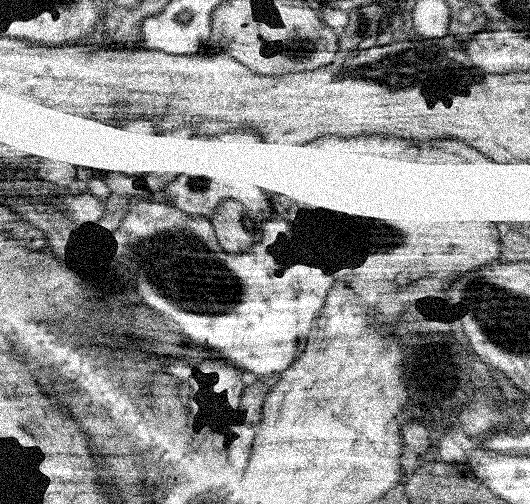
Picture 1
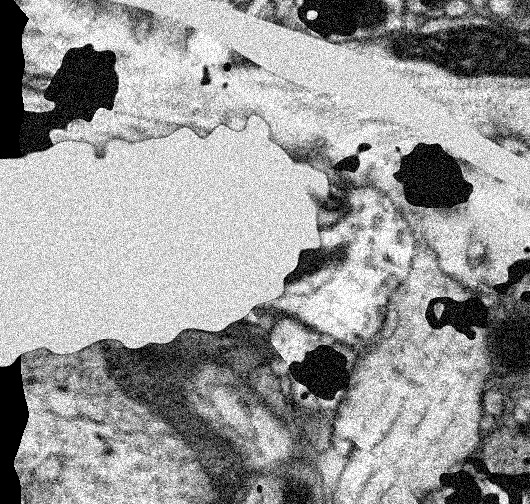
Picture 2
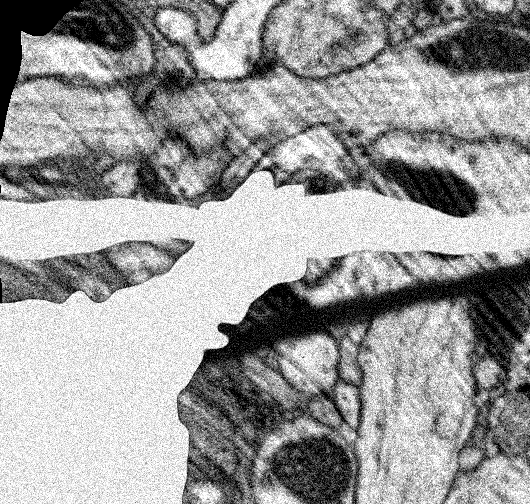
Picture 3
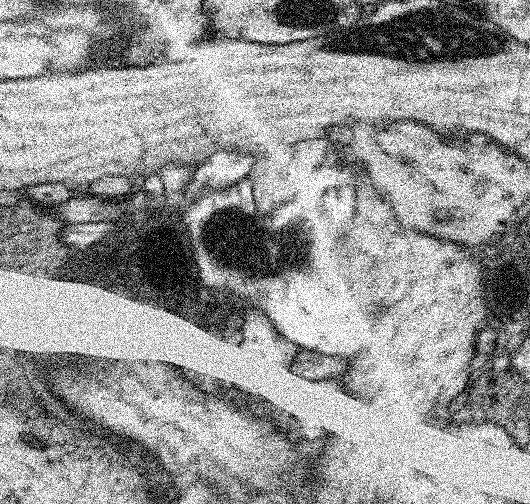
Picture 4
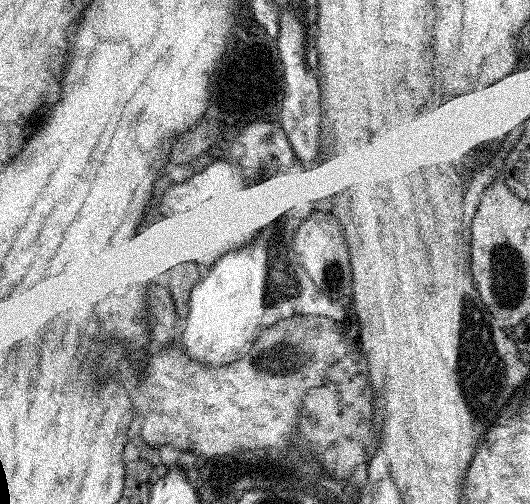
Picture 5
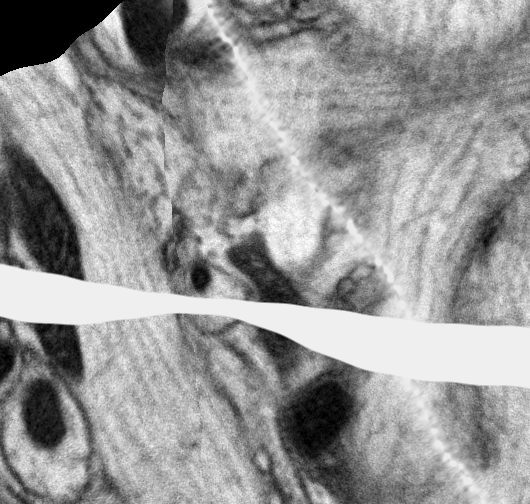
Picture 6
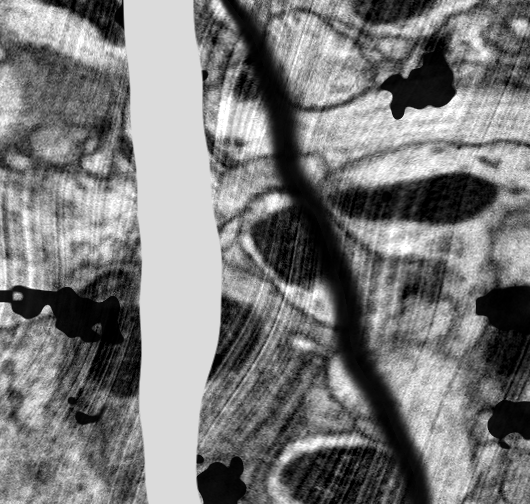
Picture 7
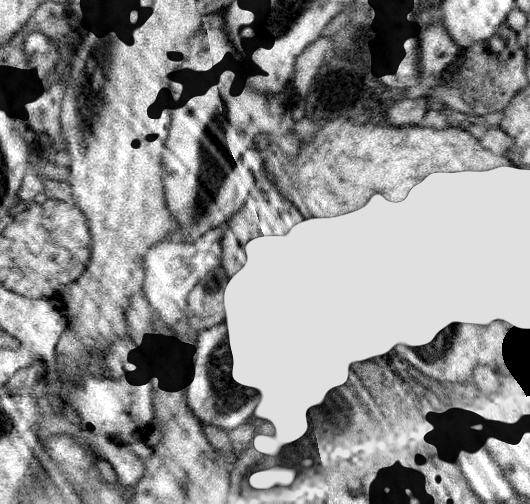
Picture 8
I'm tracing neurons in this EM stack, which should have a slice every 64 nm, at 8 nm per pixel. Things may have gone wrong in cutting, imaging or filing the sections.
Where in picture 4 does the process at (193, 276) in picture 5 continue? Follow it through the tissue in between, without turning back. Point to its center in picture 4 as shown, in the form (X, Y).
(311, 367)

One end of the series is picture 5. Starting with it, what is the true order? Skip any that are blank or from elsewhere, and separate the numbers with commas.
5, 6, 4, 2, 1, 3, 8, 7

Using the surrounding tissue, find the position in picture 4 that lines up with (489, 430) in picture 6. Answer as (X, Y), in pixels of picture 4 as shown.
(50, 451)

